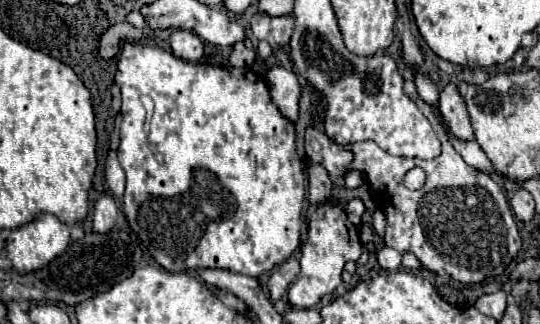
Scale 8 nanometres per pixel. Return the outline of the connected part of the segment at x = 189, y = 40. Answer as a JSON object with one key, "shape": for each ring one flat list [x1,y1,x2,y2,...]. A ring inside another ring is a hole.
{"shape":[[175,30,169,38,171,50,177,58,187,60,187,62,195,62,203,56,203,42,195,32,189,30]]}

